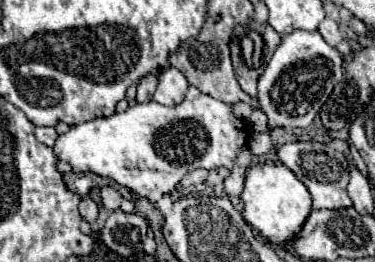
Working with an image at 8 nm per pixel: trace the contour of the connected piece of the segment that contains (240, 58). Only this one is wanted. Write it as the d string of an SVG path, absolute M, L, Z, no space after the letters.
M249 21L241 27L235 27L231 39L231 59L237 81L249 97L257 95L257 79L265 71L279 43L281 37L271 25Z

